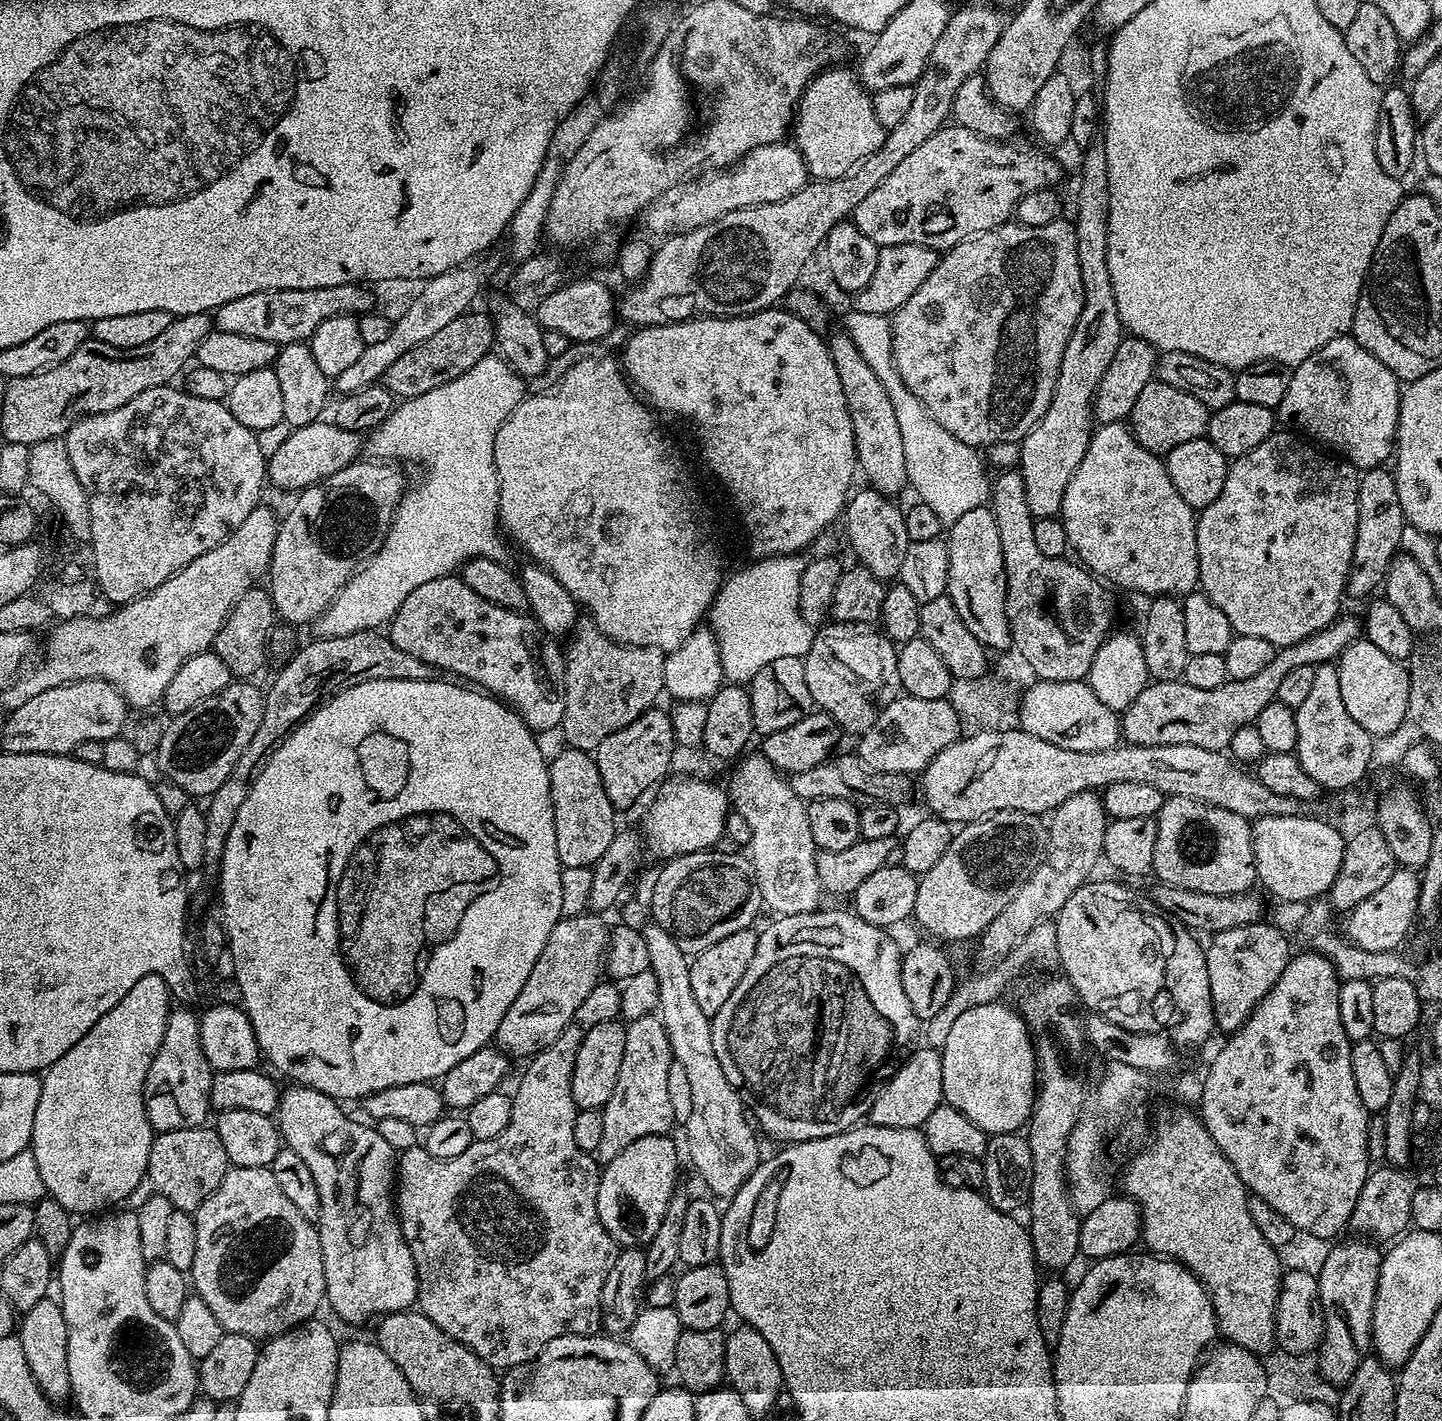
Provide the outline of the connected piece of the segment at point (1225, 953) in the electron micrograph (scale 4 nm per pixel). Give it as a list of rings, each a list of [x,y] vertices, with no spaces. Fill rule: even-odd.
[[[1271,922],[1234,926],[1211,937],[1204,948],[1206,974],[1210,974],[1210,1002],[1214,1006],[1216,1028],[1231,1034],[1239,1030],[1250,1014],[1278,982],[1290,959],[1289,937]]]

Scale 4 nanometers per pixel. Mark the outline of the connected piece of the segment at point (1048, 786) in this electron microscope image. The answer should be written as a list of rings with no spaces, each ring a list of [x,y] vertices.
[[[1019,727],[1004,732],[976,730],[972,734],[946,746],[946,750],[942,750],[926,765],[918,780],[919,791],[920,788],[924,791],[924,800],[928,803],[927,811],[953,826],[970,824],[973,820],[993,816],[996,812],[1025,812],[1043,817],[1051,814],[1074,794],[1103,790],[1114,782],[1138,782],[1154,786],[1154,790],[1163,792],[1165,797],[1181,796],[1203,804],[1213,804],[1250,822],[1267,816],[1302,816],[1306,812],[1305,801],[1274,794],[1274,790],[1262,786],[1259,778],[1241,767],[1231,755],[1223,751],[1202,750],[1202,746],[1138,746],[1121,742],[1110,750],[1062,750],[1062,746],[1054,746],[1054,742],[1046,742]]]

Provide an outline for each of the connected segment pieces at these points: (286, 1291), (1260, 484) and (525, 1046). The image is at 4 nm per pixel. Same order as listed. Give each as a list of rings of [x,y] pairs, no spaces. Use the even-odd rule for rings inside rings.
[[[229,1167],[218,1190],[196,1208],[194,1219],[198,1247],[190,1284],[225,1332],[264,1342],[317,1315],[326,1300],[320,1233],[282,1194],[271,1167]]]
[[[1288,430],[1273,432],[1270,438],[1266,438],[1266,442],[1254,446],[1254,450],[1250,450],[1250,454],[1242,454],[1229,463],[1226,486],[1222,486],[1222,494],[1218,494],[1218,498],[1214,498],[1214,502],[1210,502],[1210,506],[1199,509],[1196,522],[1196,549],[1198,550],[1198,570],[1200,571],[1199,587],[1204,595],[1209,596],[1222,610],[1222,614],[1226,614],[1226,622],[1230,622],[1235,635],[1250,634],[1253,638],[1266,638],[1266,642],[1270,642],[1279,650],[1286,646],[1294,646],[1294,642],[1302,642],[1302,638],[1310,638],[1318,630],[1330,626],[1330,622],[1341,615],[1340,599],[1345,599],[1346,596],[1348,574],[1352,570],[1352,559],[1354,558],[1354,542],[1358,534],[1360,478],[1361,473],[1351,462],[1339,455],[1329,454],[1327,451],[1313,446],[1307,439]]]
[[[581,914],[561,918],[554,926],[550,938],[546,938],[546,946],[542,946],[542,954],[538,954],[538,962],[534,962],[534,970],[530,970],[530,978],[526,978],[526,986],[522,986],[518,998],[514,998],[514,1003],[510,1010],[506,1010],[506,1015],[502,1017],[502,1022],[498,1026],[494,1044],[501,1052],[512,1058],[531,1058],[536,1053],[546,1050],[546,1046],[550,1046],[550,1042],[554,1042],[554,1038],[558,1038],[562,1030],[566,1030],[578,1006],[582,1006],[590,990],[594,990],[594,986],[601,983],[610,935],[609,925],[604,925],[604,919],[605,917],[600,914]]]

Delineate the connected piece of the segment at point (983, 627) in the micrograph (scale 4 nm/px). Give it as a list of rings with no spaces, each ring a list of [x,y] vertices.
[[[985,506],[962,514],[962,518],[958,518],[958,522],[954,522],[947,529],[946,543],[950,554],[950,574],[946,594],[954,602],[962,622],[966,622],[970,634],[974,634],[974,638],[978,638],[978,642],[982,642],[985,648],[1011,649],[1013,643],[1006,602],[1006,570],[1002,562],[1002,542],[998,538],[998,522],[994,522],[991,507]]]

